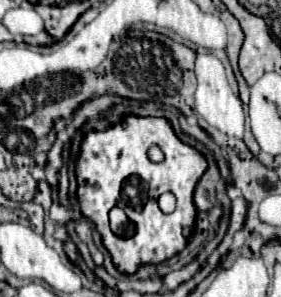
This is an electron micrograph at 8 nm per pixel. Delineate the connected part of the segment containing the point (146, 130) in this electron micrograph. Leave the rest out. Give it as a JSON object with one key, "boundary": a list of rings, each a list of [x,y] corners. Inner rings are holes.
{"boundary":[[[125,115],[121,123],[111,125],[105,131],[89,131],[81,143],[81,151],[75,165],[77,175],[77,199],[81,213],[91,219],[101,233],[103,245],[113,257],[113,263],[121,273],[135,273],[143,263],[163,263],[173,257],[193,237],[193,225],[197,209],[193,205],[193,189],[207,169],[205,157],[175,137],[171,123],[163,117],[135,117]],[[157,145],[163,149],[165,159],[153,163],[147,151]],[[163,191],[171,191],[177,197],[173,213],[163,213],[157,205],[157,197]],[[119,205],[125,209],[133,223],[131,237],[119,237],[109,227],[109,209]]]}

